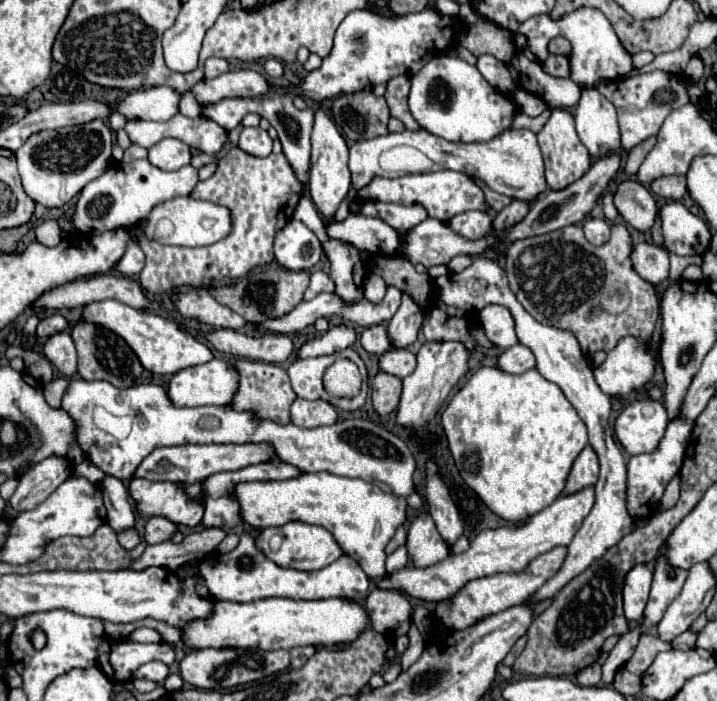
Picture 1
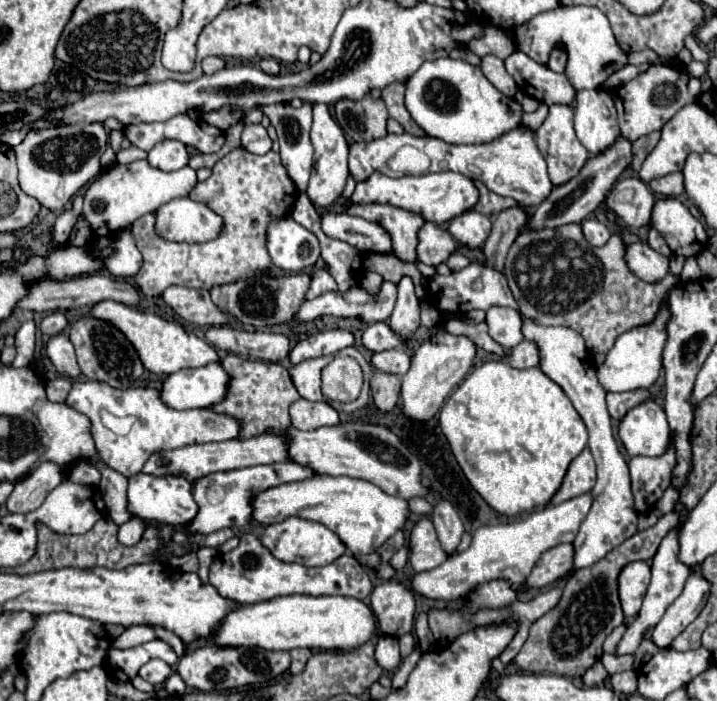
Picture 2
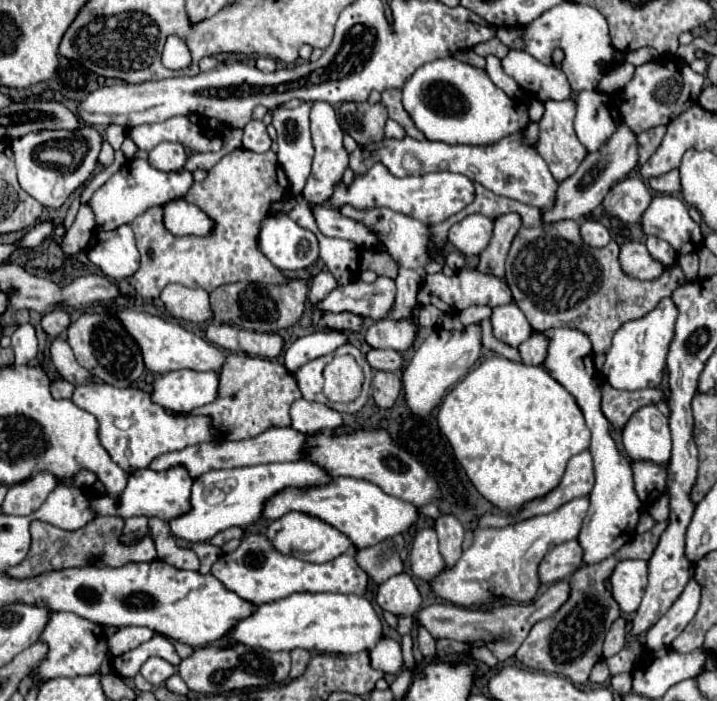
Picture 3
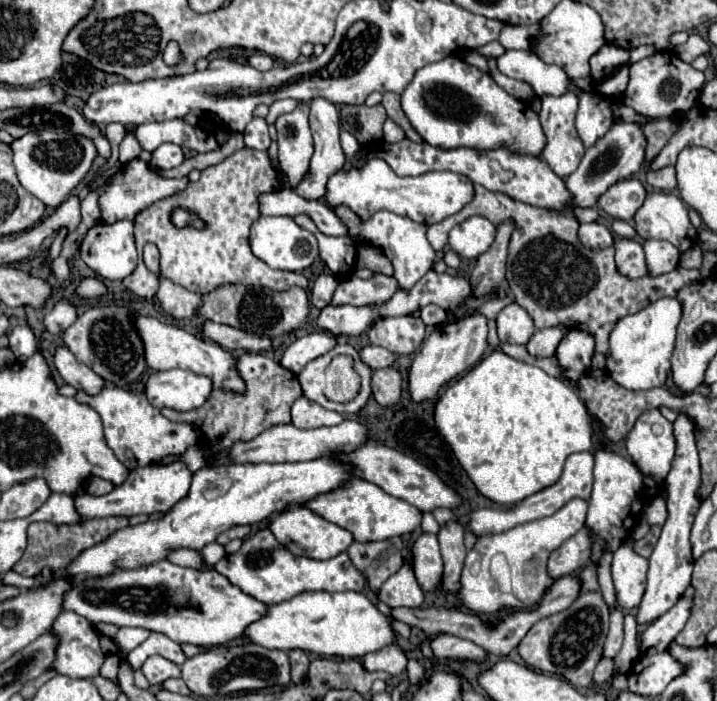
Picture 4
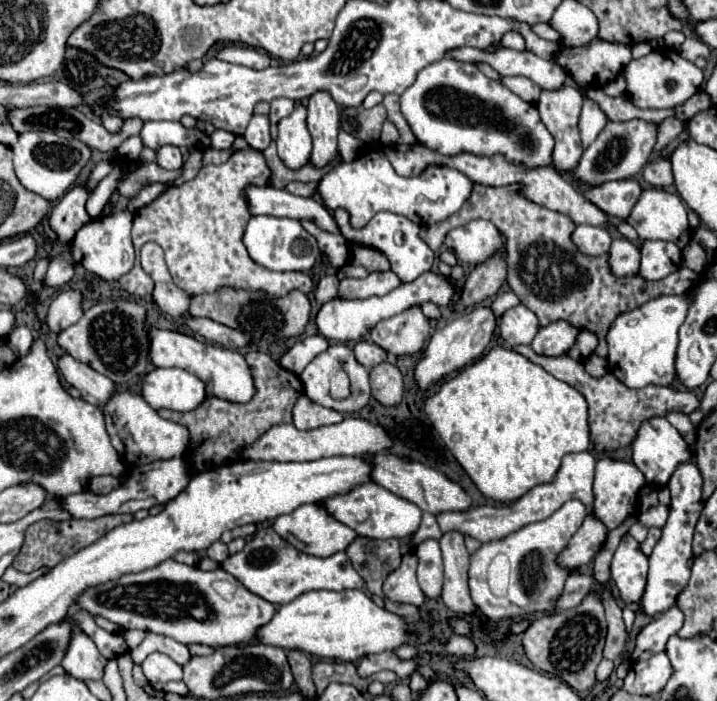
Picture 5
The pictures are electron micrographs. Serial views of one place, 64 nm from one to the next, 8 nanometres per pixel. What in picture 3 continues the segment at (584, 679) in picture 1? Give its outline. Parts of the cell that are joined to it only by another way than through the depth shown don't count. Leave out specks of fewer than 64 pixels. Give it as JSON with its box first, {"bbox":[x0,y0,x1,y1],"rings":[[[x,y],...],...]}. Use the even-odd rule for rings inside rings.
{"bbox":[590,660,610,684],"rings":[[[600,660],[594,668],[592,668],[592,674],[590,674],[590,682],[592,684],[606,684],[610,678],[610,670],[608,670],[608,664],[604,660]]]}

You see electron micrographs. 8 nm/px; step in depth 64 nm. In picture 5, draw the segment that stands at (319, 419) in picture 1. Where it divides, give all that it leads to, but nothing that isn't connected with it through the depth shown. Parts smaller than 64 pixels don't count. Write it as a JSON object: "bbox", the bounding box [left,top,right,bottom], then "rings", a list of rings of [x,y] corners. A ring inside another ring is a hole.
{"bbox":[294,394,344,430],"rings":[[[302,394],[294,406],[294,426],[298,430],[312,430],[326,424],[338,424],[342,420],[344,416],[340,412],[312,402],[306,394]]]}

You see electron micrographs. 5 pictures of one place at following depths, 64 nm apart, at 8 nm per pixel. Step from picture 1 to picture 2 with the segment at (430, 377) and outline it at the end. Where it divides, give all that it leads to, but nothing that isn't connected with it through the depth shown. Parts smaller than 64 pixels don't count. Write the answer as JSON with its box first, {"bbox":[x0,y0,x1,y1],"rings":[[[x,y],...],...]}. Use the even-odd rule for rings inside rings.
{"bbox":[402,332,476,422],"rings":[[[438,332],[430,336],[412,356],[410,370],[402,376],[402,404],[408,418],[426,422],[442,408],[452,388],[470,372],[476,358],[476,344],[466,336]]]}

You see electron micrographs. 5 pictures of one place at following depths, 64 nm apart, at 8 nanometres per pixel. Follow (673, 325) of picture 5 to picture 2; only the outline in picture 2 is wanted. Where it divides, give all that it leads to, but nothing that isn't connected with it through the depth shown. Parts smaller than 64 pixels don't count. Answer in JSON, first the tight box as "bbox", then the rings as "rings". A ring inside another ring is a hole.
{"bbox":[598,302,670,392],"rings":[[[662,302],[652,322],[630,328],[616,338],[614,348],[606,354],[604,364],[598,368],[598,380],[604,386],[604,390],[628,392],[628,390],[638,390],[638,388],[650,388],[656,382],[662,368],[662,350],[668,338],[666,336],[668,320],[670,320],[670,308],[666,302]]]}

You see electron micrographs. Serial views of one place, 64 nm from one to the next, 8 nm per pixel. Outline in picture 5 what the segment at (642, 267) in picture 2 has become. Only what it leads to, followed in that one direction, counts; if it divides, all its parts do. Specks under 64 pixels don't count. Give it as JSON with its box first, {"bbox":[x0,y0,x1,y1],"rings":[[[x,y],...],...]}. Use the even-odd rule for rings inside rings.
{"bbox":[608,238,640,276],"rings":[[[616,238],[608,250],[608,262],[614,276],[636,276],[640,268],[640,250],[626,238]]]}

